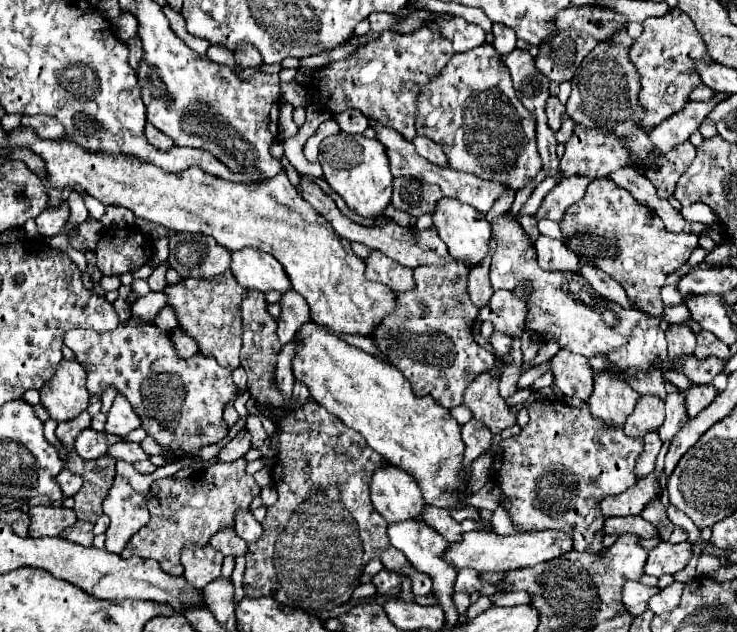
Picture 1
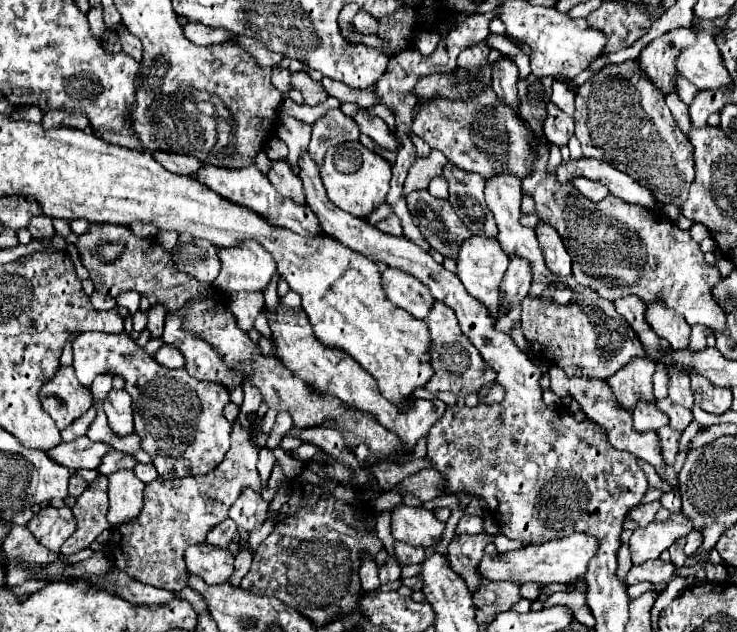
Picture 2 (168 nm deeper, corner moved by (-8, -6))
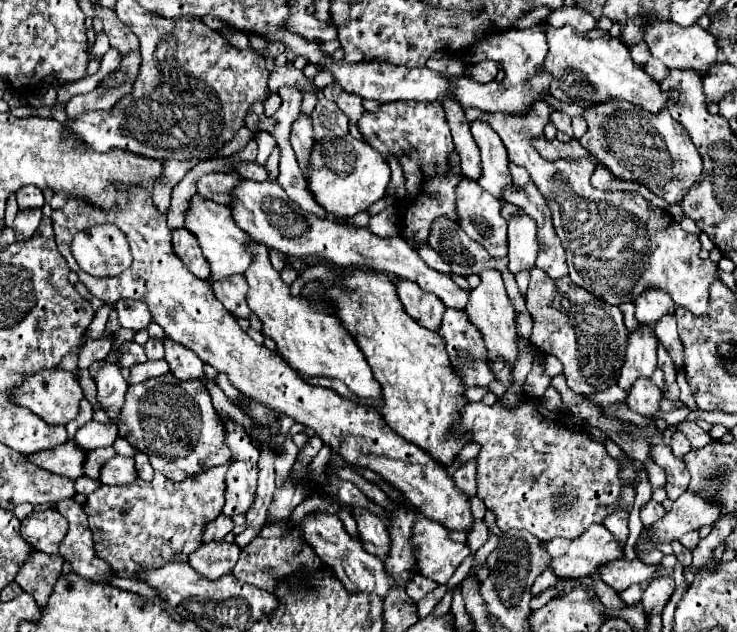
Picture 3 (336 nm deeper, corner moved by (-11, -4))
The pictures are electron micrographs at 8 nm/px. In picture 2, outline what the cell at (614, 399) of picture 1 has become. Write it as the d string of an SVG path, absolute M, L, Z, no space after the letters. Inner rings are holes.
M633 357L629 365L621 369L621 373L615 373L609 377L607 385L613 389L613 395L617 397L617 403L623 409L633 409L633 405L639 399L653 399L653 383L651 377L655 373L655 363L651 363L645 357Z

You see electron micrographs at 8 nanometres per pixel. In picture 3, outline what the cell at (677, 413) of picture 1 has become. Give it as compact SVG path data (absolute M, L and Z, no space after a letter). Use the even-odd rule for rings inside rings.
M668 315L668 317L660 319L660 321L654 325L654 331L656 331L656 337L660 339L660 343L668 349L668 353L670 353L670 357L672 357L672 361L674 361L676 373L684 371L684 349L682 349L684 345L680 343L674 315Z

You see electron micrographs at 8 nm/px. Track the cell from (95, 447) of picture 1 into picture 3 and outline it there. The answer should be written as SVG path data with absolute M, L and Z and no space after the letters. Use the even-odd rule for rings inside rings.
M68 441L68 443L64 443L64 447L56 447L52 451L40 451L36 455L32 455L30 459L46 471L78 479L80 475L84 475L86 451L82 447L78 447L74 441Z

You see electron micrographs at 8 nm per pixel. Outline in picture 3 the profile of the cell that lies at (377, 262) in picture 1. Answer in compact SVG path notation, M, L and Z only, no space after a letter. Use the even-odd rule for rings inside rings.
M406 279L396 281L396 291L406 313L412 319L416 319L426 329L438 331L446 307L444 303L440 303L440 299L436 299L436 295L428 295L428 291L420 291L416 283L408 283Z

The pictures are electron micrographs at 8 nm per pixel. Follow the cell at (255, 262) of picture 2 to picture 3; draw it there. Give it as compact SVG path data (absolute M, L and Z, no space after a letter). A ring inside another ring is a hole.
M194 195L190 199L190 205L186 209L186 229L190 229L202 247L202 253L206 261L212 267L214 279L226 279L232 275L244 275L244 271L254 263L254 255L250 253L250 245L254 243L252 237L236 227L232 213L226 205L212 203L200 195Z

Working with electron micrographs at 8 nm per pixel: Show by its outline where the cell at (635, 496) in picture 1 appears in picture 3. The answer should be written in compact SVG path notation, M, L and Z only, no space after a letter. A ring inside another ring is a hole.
M648 501L646 503L646 507L642 509L642 513L640 513L640 519L642 519L642 523L644 523L644 527L648 527L650 523L654 523L654 521L658 521L660 517L664 517L664 507L660 505L660 503L656 503L656 501Z

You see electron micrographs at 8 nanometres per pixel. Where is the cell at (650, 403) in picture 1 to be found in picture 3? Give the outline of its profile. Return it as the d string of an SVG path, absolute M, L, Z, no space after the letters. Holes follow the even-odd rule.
M638 379L628 393L626 403L634 413L646 419L654 419L654 415L660 411L660 399L662 391L650 379Z

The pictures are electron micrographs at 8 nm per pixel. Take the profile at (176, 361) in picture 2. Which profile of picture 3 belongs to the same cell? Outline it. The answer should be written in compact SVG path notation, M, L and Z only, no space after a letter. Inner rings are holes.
M160 359L160 361L146 361L146 363L132 365L130 367L130 381L128 383L140 383L140 381L150 379L150 377L166 375L170 371L166 363L168 363L166 359Z

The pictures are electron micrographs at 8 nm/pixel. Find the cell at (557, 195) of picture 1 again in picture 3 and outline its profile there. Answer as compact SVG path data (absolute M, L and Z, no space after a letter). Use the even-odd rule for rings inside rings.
M596 165L596 171L592 175L592 185L600 191L636 191L640 193L644 199L648 199L650 203L654 203L660 209L666 209L668 203L664 199L660 199L656 193L648 191L644 185L636 183L636 181L624 181L624 179L616 179L606 167Z

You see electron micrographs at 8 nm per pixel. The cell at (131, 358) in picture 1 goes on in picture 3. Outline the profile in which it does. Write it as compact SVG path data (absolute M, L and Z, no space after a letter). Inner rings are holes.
M174 375L146 379L128 387L128 399L118 419L120 437L148 455L152 467L172 481L184 481L230 459L224 421L212 405L212 397L202 379L180 383Z

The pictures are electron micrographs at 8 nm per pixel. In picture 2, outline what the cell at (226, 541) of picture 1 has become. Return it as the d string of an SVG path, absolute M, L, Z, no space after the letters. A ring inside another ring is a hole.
M221 521L219 525L215 525L211 531L209 531L209 535L207 535L207 543L209 545L217 545L217 547L227 547L229 543L231 543L231 539L233 539L233 535L237 533L237 525L235 525L235 521Z

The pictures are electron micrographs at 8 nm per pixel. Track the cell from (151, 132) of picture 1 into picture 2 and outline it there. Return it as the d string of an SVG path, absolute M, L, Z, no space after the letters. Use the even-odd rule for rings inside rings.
M157 151L157 153L153 153L153 157L155 157L167 171L177 173L177 175L195 177L197 171L201 169L201 161L197 161L197 157L191 157L191 155L177 155L177 153Z

